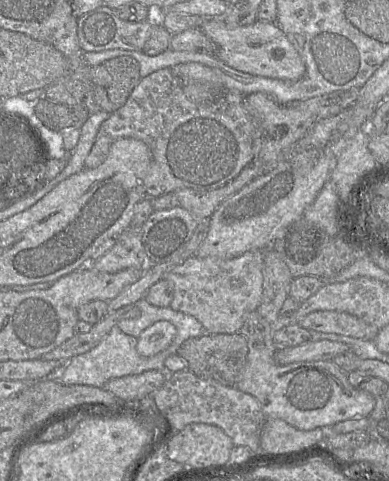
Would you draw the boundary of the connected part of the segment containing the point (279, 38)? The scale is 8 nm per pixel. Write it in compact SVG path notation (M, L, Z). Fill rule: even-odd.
M206 18L201 31L217 46L216 57L236 70L268 78L286 81L301 79L306 71L305 64L294 46L275 22L262 22L230 27L222 18Z

